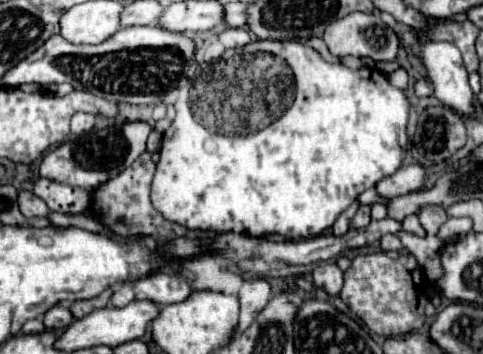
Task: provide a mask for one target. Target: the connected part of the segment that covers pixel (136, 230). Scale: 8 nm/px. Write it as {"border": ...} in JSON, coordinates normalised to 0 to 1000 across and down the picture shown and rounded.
{"border":[[[300,427],[292,444],[284,444],[284,455],[263,472],[255,489],[246,489],[238,506],[213,517],[205,534],[197,534],[188,545],[188,562],[197,568],[197,585],[205,590],[209,619],[217,624],[217,641],[230,653],[230,664],[251,669],[251,675],[292,675],[292,669],[313,669],[325,686],[362,675],[362,669],[437,669],[433,653],[391,653],[387,641],[375,641],[366,630],[350,630],[337,619],[337,607],[329,596],[317,590],[313,568],[308,568],[308,528],[313,528],[313,506],[321,489],[321,460],[313,455],[313,438]]]}

